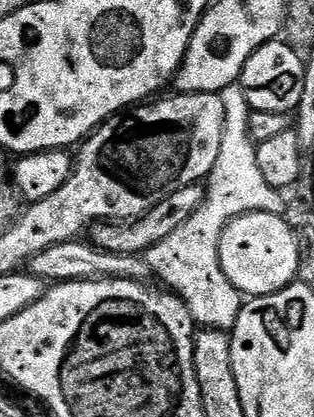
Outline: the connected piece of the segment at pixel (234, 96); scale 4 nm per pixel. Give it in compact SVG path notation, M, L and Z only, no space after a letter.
M241 85L226 87L220 92L224 101L224 137L220 141L220 157L205 180L206 200L173 233L164 237L156 245L144 252L144 258L150 266L150 274L157 277L178 298L186 303L188 313L199 328L211 327L217 331L233 332L240 317L244 302L241 291L237 291L224 277L220 265L220 237L233 219L253 211L267 211L273 215L282 215L287 200L281 199L279 188L264 181L260 165L256 161L257 146L250 136L250 113L248 97L244 97Z

